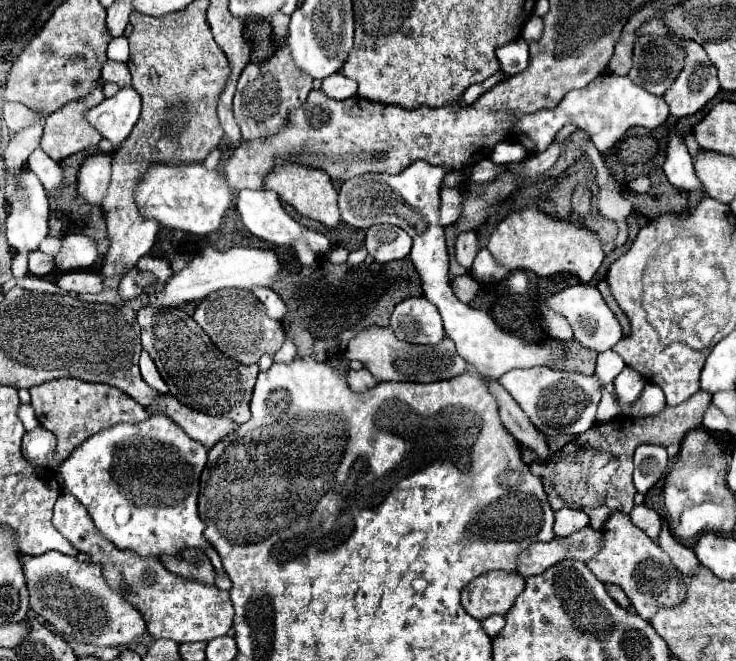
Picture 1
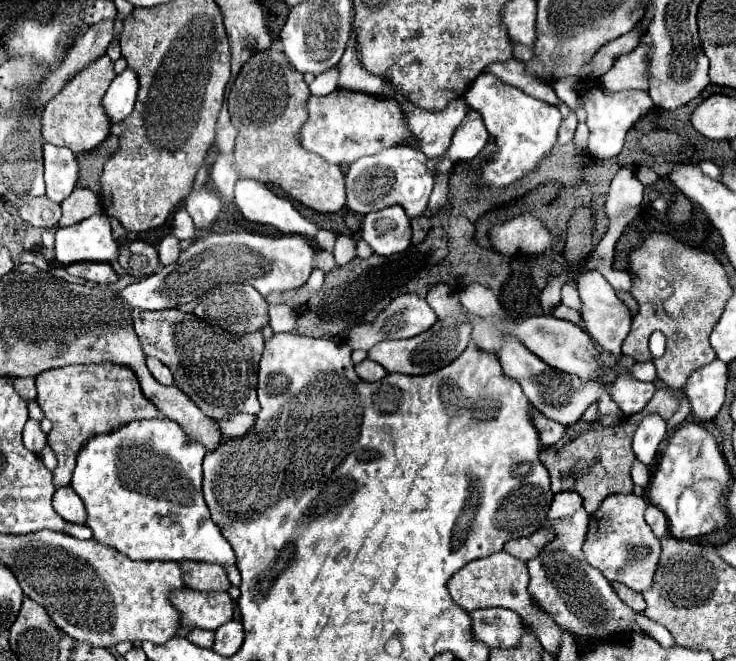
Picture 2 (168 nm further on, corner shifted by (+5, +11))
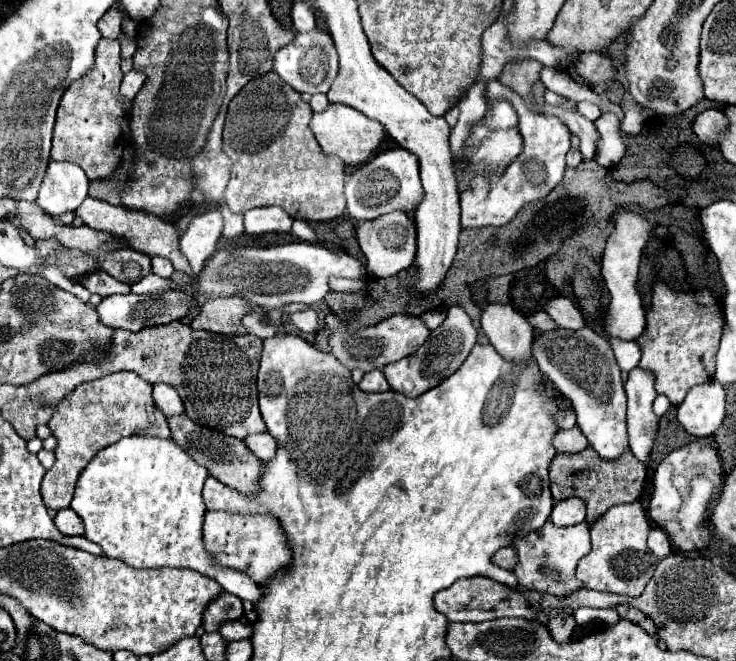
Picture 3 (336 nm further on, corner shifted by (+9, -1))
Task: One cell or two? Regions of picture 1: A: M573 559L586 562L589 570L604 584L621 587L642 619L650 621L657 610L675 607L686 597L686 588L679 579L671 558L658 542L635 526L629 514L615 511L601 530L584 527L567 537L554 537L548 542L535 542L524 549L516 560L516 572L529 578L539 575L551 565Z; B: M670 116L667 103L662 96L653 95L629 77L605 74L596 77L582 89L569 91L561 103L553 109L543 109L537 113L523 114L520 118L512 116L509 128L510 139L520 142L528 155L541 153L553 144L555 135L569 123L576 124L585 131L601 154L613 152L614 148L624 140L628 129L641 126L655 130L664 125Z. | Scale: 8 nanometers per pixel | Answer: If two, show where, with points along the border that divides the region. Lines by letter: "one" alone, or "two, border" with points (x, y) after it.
A: two, border (600, 530), (602, 538), (598, 551), (586, 562)
B: one

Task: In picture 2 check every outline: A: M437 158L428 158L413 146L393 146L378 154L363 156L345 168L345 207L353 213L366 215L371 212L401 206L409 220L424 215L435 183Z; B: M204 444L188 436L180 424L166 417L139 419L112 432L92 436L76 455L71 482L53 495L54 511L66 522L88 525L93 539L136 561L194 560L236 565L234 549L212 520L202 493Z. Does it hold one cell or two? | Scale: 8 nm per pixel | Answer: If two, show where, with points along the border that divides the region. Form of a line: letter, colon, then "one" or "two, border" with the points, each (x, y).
A: one
B: two, border (68, 485), (84, 504), (86, 524)

